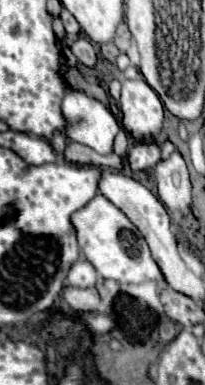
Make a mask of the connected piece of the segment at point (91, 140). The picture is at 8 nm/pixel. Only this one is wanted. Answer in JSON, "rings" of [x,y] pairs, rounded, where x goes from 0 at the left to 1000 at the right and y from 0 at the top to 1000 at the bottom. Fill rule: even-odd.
{"rings":[[[327,234],[298,286],[327,317],[312,345],[346,366],[415,374],[483,400],[551,395],[551,369],[590,327],[532,275],[415,239]]]}

